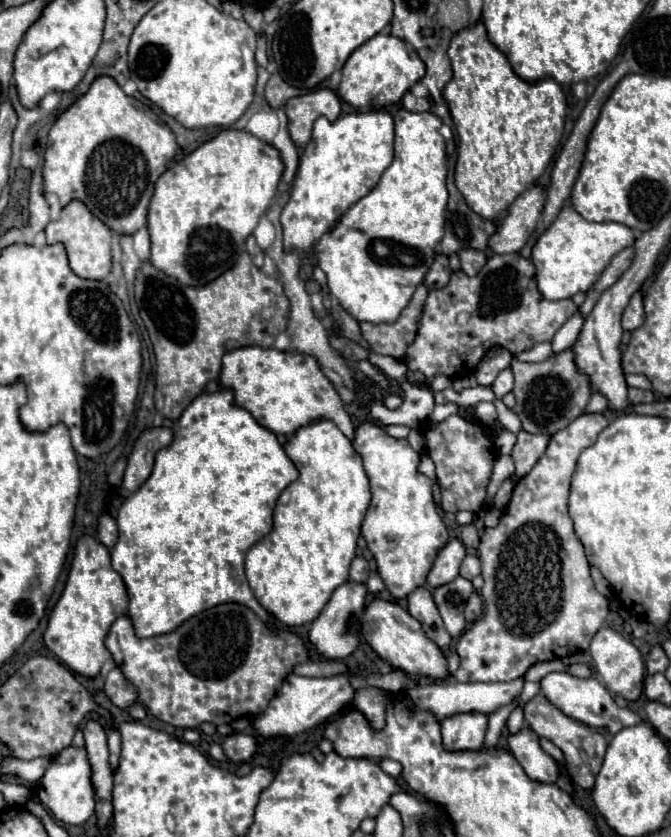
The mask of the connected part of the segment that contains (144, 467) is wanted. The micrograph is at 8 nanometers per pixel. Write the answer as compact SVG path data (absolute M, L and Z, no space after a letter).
M152 428L138 438L128 458L128 466L122 482L122 486L128 492L136 492L148 480L158 450L170 446L170 442L172 442L172 432L168 428Z

